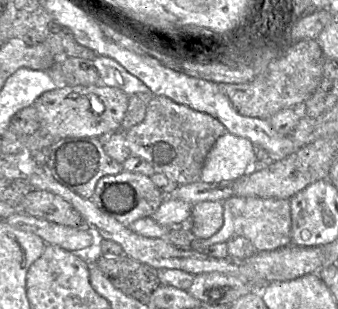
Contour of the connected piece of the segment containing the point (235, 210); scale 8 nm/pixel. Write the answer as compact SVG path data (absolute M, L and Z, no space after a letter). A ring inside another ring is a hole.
M232 196L223 201L224 223L222 228L208 239L198 239L198 250L204 250L216 243L227 243L230 239L242 236L249 239L257 251L275 250L291 244L291 208L289 199Z

